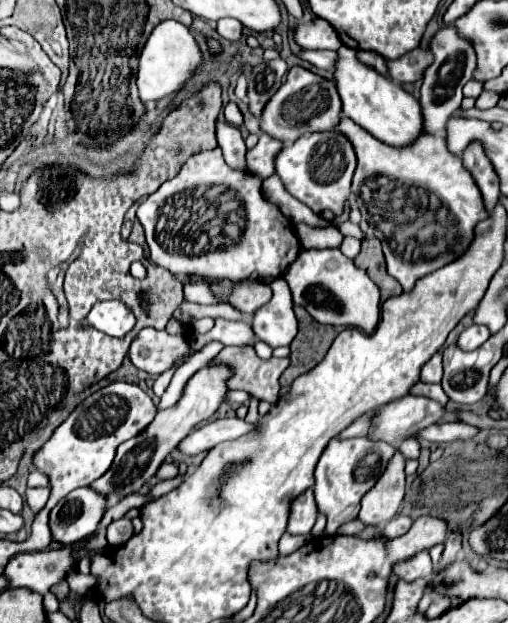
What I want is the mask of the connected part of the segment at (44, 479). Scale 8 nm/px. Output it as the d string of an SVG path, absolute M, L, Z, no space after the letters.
M31 471L27 479L27 487L49 487L49 477L41 471Z

